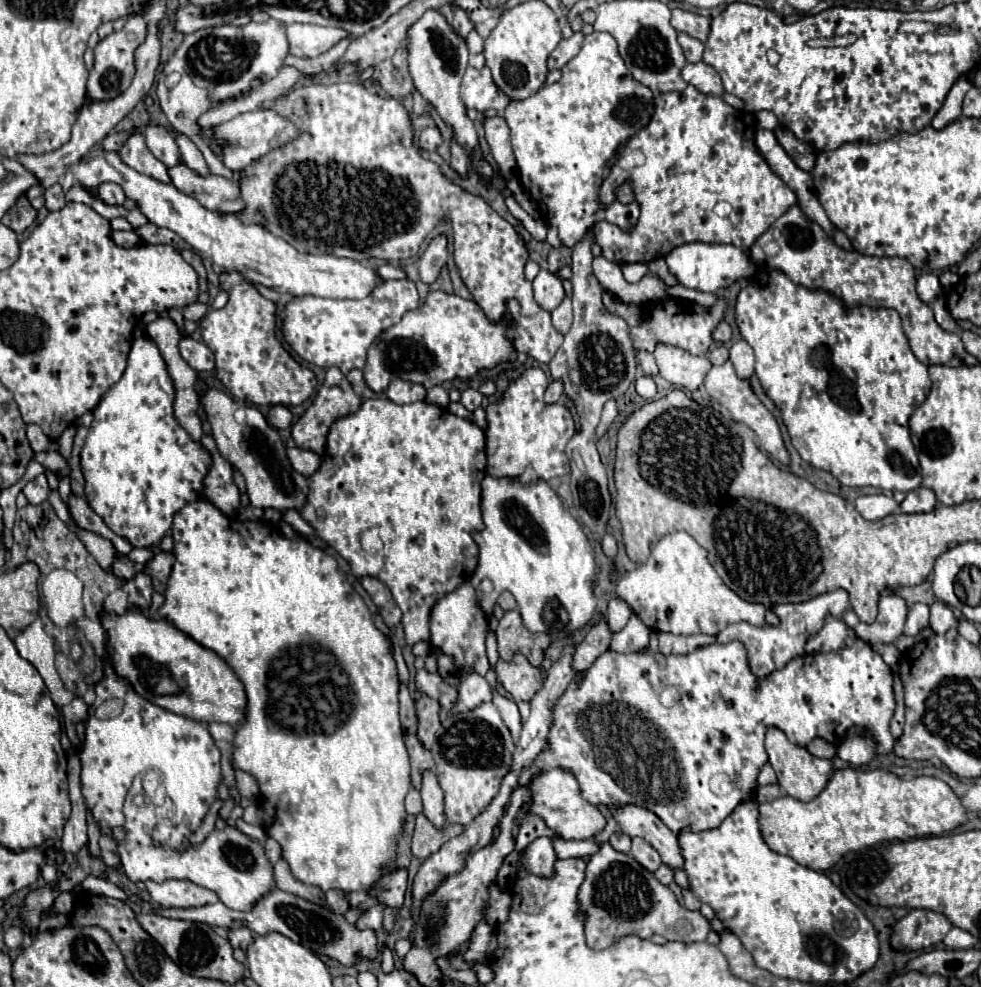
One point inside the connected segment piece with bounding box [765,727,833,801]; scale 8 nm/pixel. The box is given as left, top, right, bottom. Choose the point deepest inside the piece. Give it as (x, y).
(803, 776)

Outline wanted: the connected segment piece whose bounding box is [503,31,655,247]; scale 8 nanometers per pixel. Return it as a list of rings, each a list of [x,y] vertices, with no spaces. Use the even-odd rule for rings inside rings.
[[[595,31],[587,35],[579,55],[573,57],[561,69],[561,73],[563,77],[557,83],[543,85],[535,95],[527,97],[525,101],[511,101],[505,109],[503,119],[511,129],[511,145],[515,151],[521,185],[537,203],[541,215],[545,215],[543,219],[559,229],[561,243],[565,247],[573,247],[585,237],[587,229],[591,229],[595,223],[603,219],[623,229],[631,229],[637,223],[639,219],[637,203],[621,205],[619,201],[613,201],[607,209],[601,205],[599,181],[605,177],[603,171],[607,161],[651,121],[655,105],[651,89],[643,87],[639,81],[633,79],[633,75],[629,73],[617,51],[615,39],[607,33]]]

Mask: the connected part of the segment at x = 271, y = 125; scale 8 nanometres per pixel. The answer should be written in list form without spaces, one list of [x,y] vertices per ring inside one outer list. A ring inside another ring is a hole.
[[[255,109],[251,113],[241,113],[235,119],[213,127],[213,139],[223,141],[221,161],[227,169],[231,169],[235,173],[241,171],[243,167],[247,167],[253,159],[259,159],[261,155],[269,153],[271,149],[295,139],[295,135],[299,135],[299,131],[295,131],[295,125],[291,121],[283,119],[281,115],[275,115],[275,111],[271,111],[271,109]]]

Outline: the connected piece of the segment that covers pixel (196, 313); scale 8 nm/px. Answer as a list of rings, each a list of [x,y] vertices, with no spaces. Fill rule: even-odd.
[[[191,303],[191,305],[187,305],[187,307],[183,309],[183,317],[197,323],[197,321],[201,321],[201,317],[205,315],[205,311],[207,311],[207,305],[203,305],[203,303]]]

